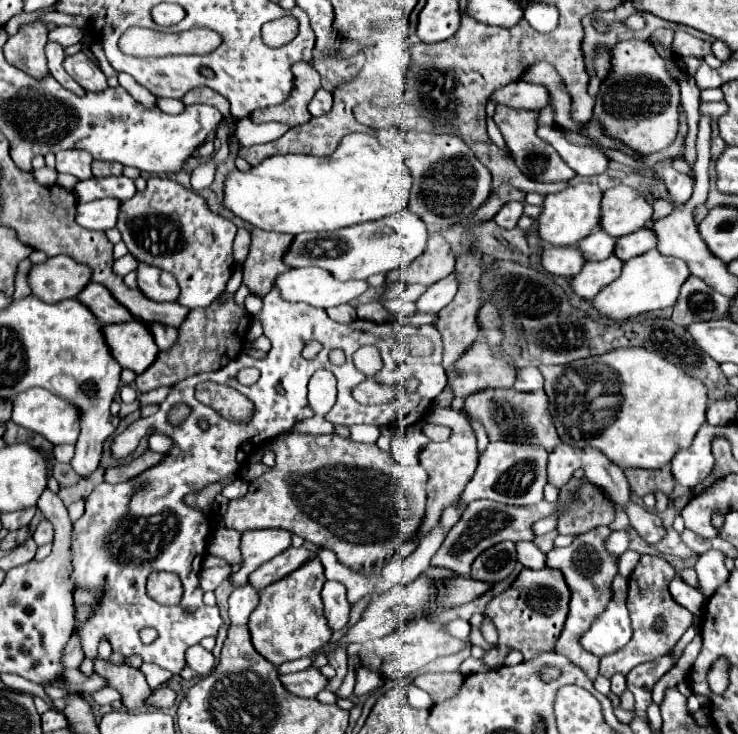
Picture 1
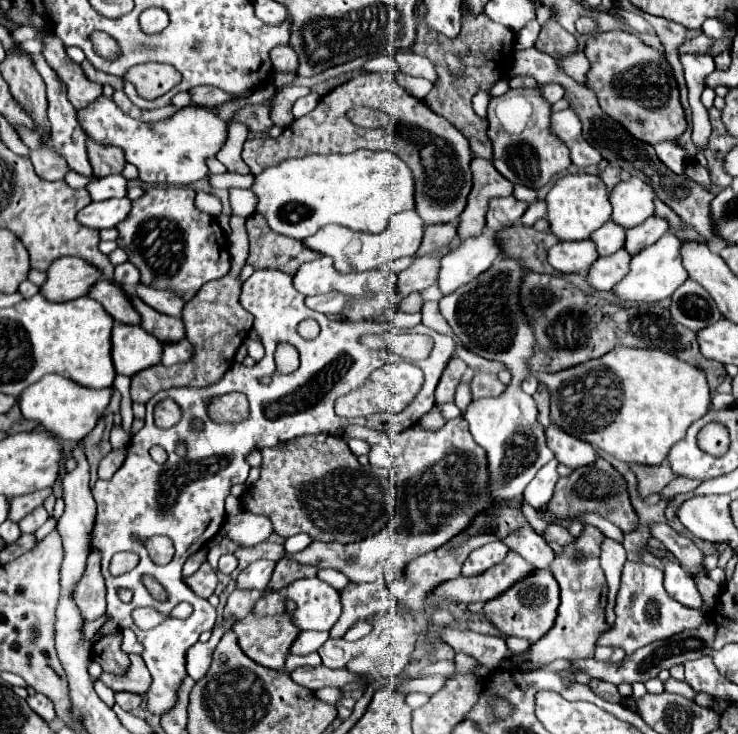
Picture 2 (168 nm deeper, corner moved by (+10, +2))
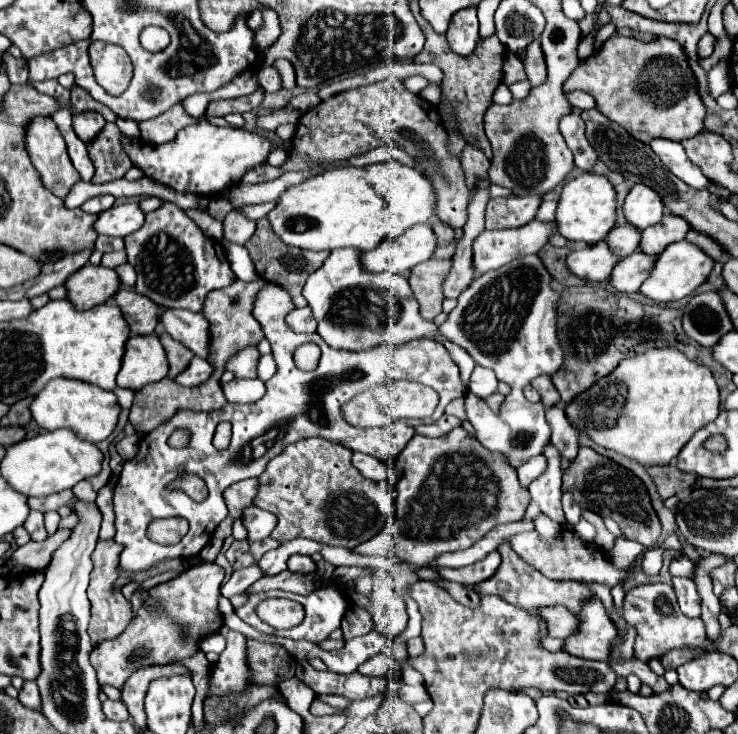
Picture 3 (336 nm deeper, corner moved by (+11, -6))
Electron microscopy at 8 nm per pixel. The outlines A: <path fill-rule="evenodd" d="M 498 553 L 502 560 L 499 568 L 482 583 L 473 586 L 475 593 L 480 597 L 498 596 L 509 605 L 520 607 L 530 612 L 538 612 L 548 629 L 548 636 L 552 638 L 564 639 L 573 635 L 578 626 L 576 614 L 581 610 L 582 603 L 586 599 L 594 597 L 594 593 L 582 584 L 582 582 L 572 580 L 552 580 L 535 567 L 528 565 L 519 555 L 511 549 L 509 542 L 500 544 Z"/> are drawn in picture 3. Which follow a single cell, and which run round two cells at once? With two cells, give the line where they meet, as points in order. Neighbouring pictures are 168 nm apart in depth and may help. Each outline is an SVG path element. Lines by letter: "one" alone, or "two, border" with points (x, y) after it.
A: two, border (537, 611), (541, 606), (562, 604), (575, 614)

